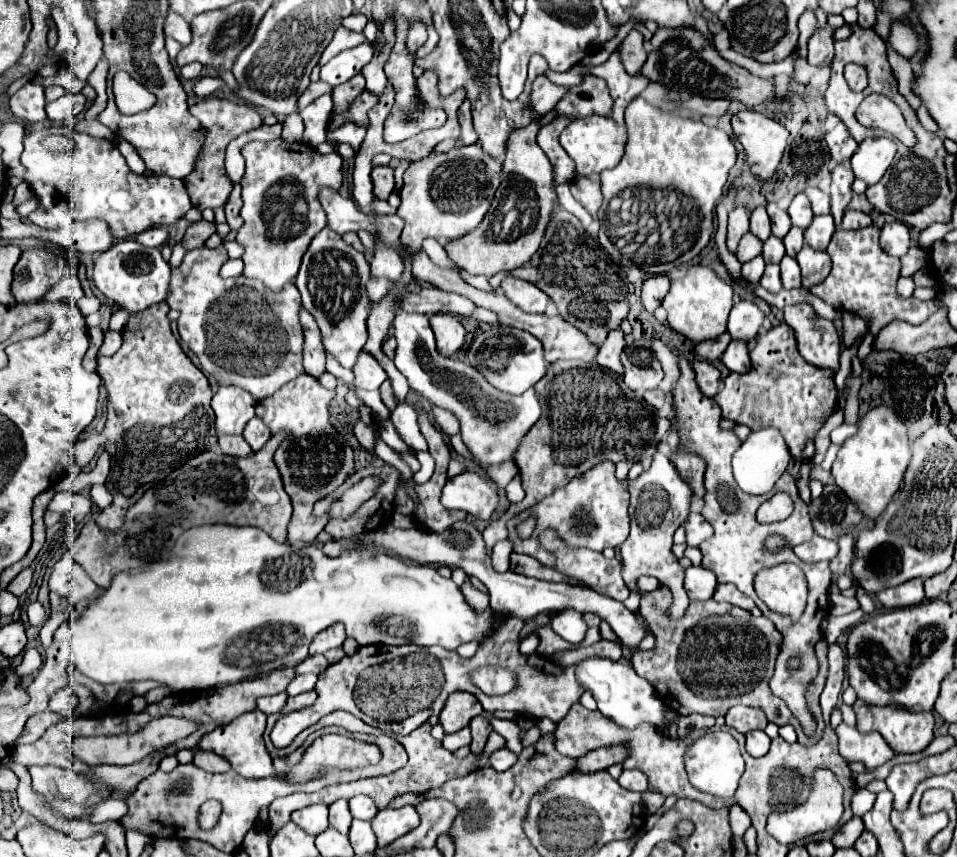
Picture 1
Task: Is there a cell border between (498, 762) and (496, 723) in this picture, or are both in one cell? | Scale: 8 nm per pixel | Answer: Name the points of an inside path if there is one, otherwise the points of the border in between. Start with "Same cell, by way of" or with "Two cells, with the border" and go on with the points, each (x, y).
Two cells, with the border (505, 747), (511, 750), (511, 752), (513, 752), (513, 754), (515, 754), (518, 757)

